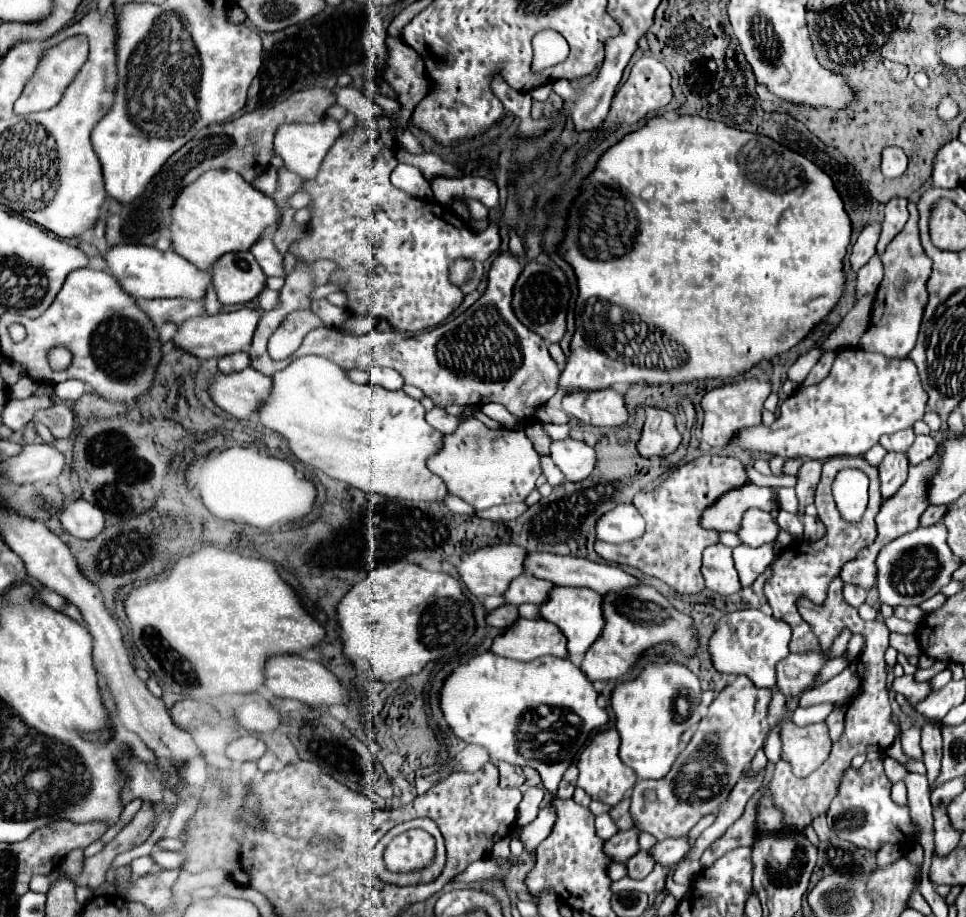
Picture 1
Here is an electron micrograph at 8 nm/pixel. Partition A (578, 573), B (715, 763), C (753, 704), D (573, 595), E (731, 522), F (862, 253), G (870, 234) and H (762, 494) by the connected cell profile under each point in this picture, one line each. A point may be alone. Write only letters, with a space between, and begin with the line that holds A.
A
B C
D
E H
F G

